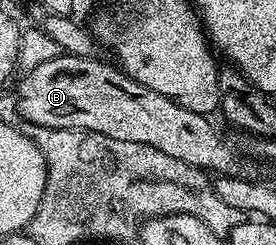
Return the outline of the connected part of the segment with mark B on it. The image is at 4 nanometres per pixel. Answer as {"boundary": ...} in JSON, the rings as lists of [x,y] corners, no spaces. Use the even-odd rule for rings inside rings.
{"boundary":[[[59,54],[29,69],[16,91],[19,117],[36,126],[83,128],[86,132],[108,134],[108,138],[120,138],[120,142],[156,146],[156,150],[164,150],[164,154],[180,158],[180,162],[188,162],[207,174],[259,179],[259,165],[253,159],[242,160],[209,115],[188,110],[172,102],[172,98],[148,90],[148,86],[136,82],[121,68],[100,59]]]}

